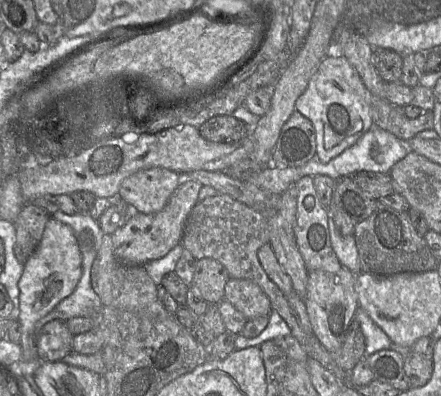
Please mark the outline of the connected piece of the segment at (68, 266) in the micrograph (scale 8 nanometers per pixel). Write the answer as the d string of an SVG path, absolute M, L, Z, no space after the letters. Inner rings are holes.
M50 217L45 225L41 241L24 264L22 275L18 281L20 290L18 321L21 326L19 344L22 348L23 361L39 359L35 324L74 291L81 273L81 252L72 228Z

